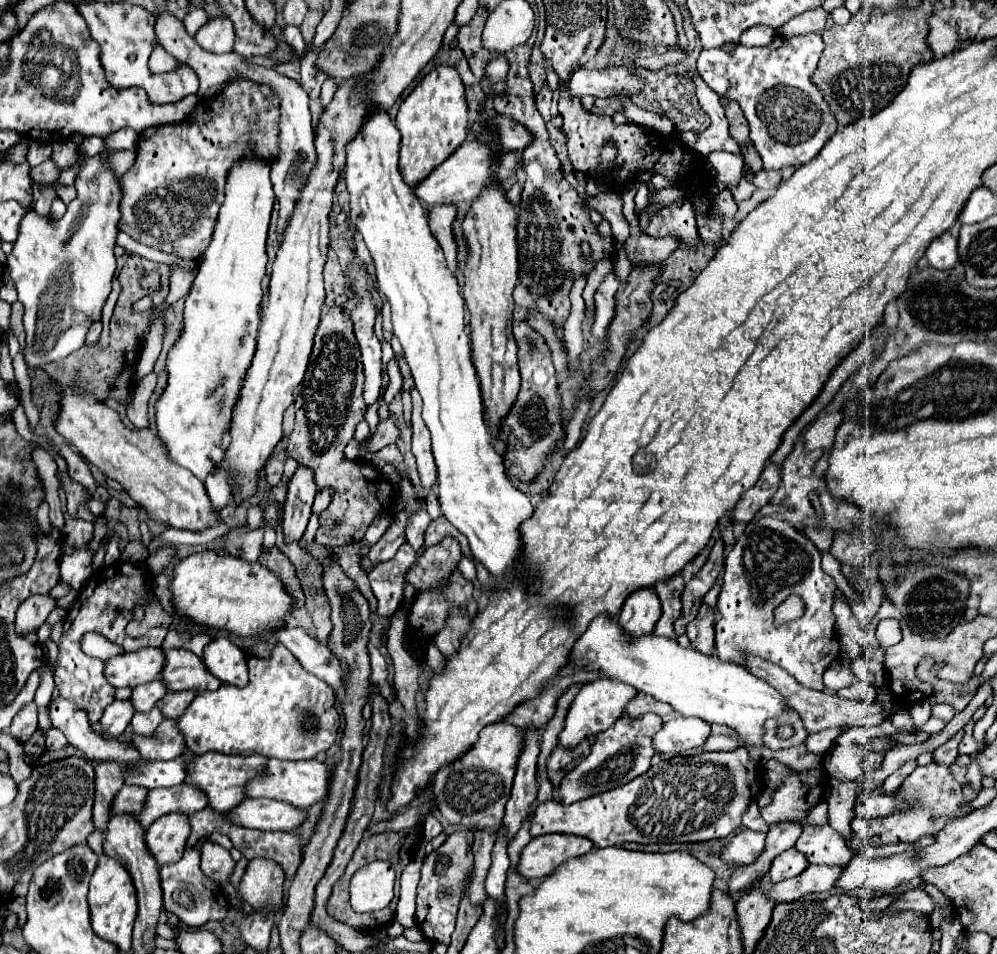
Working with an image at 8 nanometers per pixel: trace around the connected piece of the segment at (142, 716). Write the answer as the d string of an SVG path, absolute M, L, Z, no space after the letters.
M156 707L150 713L134 713L134 717L132 717L134 733L140 737L150 737L152 731L158 729L162 719L164 719L164 715Z

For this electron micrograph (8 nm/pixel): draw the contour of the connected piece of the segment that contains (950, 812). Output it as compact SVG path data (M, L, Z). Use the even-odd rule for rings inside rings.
M938 763L916 767L900 785L896 799L908 801L910 805L888 817L876 817L876 819L856 817L852 821L854 837L848 847L854 853L858 853L860 847L868 847L868 845L890 845L898 841L912 843L924 835L936 835L940 829L944 829L944 825L966 815L966 799L962 793L962 785L956 783L954 775L946 765L938 765Z

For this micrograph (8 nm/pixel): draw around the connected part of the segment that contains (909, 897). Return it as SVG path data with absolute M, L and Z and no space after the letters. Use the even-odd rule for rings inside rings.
M910 889L906 893L900 893L898 901L892 903L892 909L912 909L930 915L934 911L934 899L922 889Z

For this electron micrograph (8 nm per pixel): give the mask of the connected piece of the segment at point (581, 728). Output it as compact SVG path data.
M596 679L592 683L586 683L580 693L576 695L576 699L572 701L568 715L566 715L566 727L560 733L560 745L564 747L576 747L584 737L590 737L592 733L600 733L608 727L612 727L616 723L618 717L624 715L626 705L632 701L632 697L636 697L636 689L630 689L630 685L622 683L622 681L614 681L614 679Z

